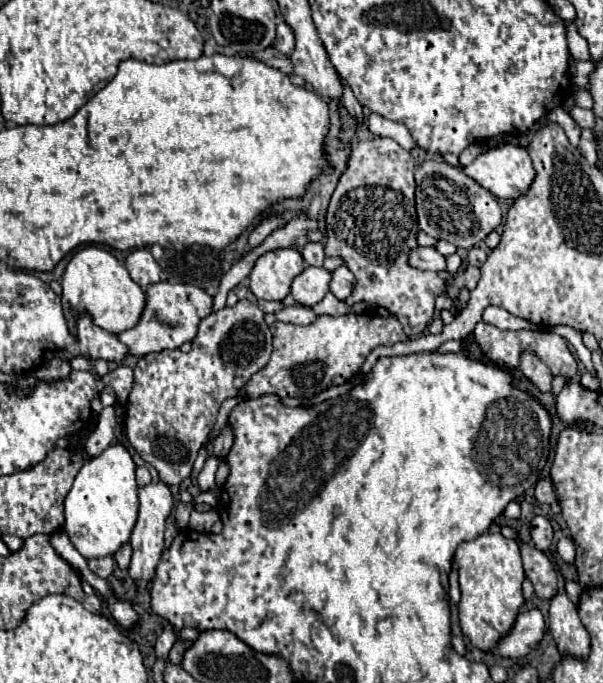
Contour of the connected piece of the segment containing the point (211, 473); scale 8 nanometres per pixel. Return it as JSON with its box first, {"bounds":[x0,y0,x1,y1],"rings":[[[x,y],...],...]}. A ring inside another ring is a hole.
{"bounds":[197,455,219,491],"rings":[[[213,455],[207,457],[207,461],[205,461],[205,465],[203,465],[203,469],[199,471],[199,477],[197,477],[201,491],[215,491],[217,489],[217,483],[215,483],[217,467],[219,467],[219,459],[213,457]]]}

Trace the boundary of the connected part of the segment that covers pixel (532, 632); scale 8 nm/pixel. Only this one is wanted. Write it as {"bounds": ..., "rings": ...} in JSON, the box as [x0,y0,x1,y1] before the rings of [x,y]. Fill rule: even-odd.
{"bounds":[495,609,545,659],"rings":[[[539,609],[523,611],[519,613],[511,633],[499,641],[495,651],[501,657],[513,657],[513,659],[525,657],[541,643],[543,635],[545,635],[543,613]]]}

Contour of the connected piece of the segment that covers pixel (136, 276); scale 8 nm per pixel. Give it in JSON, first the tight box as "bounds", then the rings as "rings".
{"bounds":[125,249,161,289],"rings":[[[135,249],[135,251],[131,251],[127,255],[127,259],[125,259],[125,267],[127,267],[131,279],[137,285],[141,285],[143,289],[159,281],[161,269],[159,269],[157,261],[153,259],[153,255],[149,253],[149,249]]]}

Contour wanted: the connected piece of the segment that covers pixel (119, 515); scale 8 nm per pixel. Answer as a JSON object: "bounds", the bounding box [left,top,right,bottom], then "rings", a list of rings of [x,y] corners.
{"bounds":[63,443,137,559],"rings":[[[113,443],[101,455],[87,459],[79,469],[71,491],[65,501],[65,525],[63,531],[69,535],[75,549],[85,559],[97,559],[105,555],[115,555],[121,545],[131,537],[131,531],[137,521],[137,485],[135,485],[135,463],[129,451]]]}

